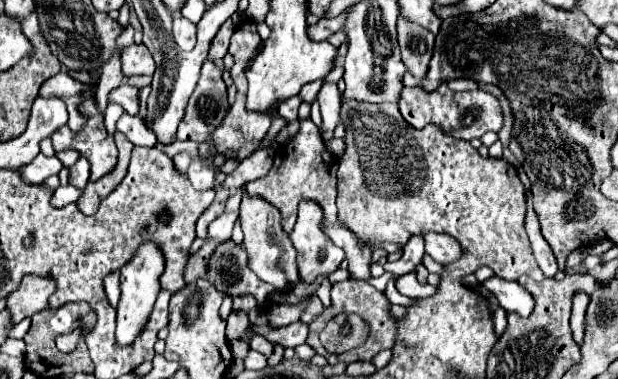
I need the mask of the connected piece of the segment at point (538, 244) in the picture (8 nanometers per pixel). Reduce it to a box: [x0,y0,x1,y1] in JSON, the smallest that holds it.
[525,207,559,277]

